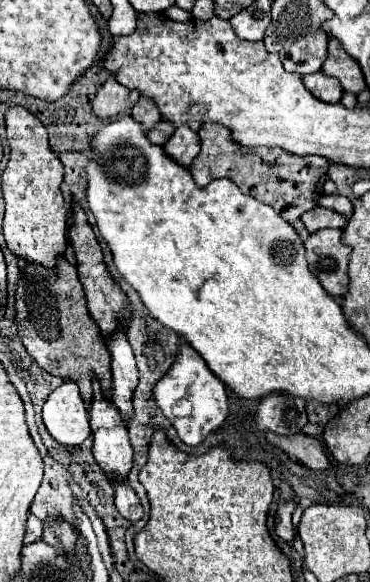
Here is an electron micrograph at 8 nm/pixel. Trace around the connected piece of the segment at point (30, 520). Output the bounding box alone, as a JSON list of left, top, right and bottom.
[23,513,43,545]

